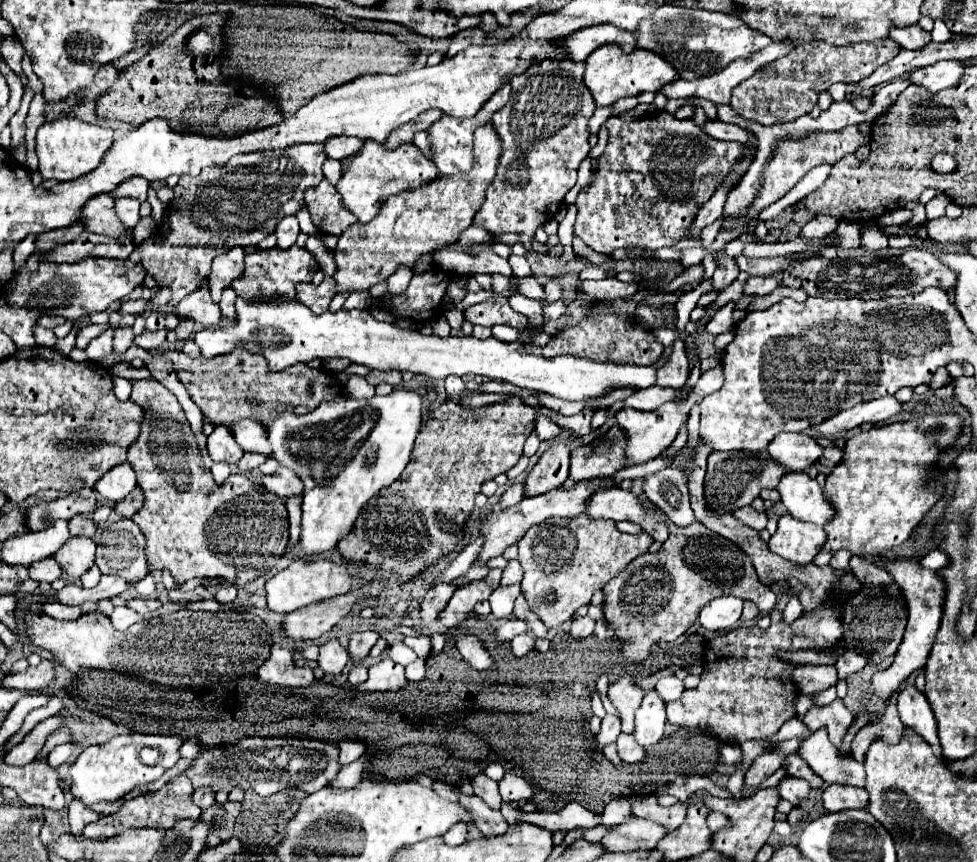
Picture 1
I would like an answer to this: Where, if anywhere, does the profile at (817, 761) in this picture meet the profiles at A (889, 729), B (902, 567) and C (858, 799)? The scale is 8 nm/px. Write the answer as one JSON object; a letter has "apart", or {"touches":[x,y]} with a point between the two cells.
{"A":{"touches":[855,759]},"B":{"touches":[841,753]},"C":{"touches":[847,784]}}

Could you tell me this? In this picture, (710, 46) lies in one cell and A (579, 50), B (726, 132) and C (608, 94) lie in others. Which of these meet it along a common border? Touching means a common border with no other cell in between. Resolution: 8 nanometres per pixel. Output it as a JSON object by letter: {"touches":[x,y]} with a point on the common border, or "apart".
{"A":{"touches":[635,39]},"B":"apart","C":{"touches":[662,57]}}

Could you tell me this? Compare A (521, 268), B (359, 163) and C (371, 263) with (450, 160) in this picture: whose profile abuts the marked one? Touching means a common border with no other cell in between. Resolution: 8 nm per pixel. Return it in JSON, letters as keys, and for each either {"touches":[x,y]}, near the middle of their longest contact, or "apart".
{"A":"apart","B":{"touches":[435,166]},"C":{"touches":[472,157]}}

